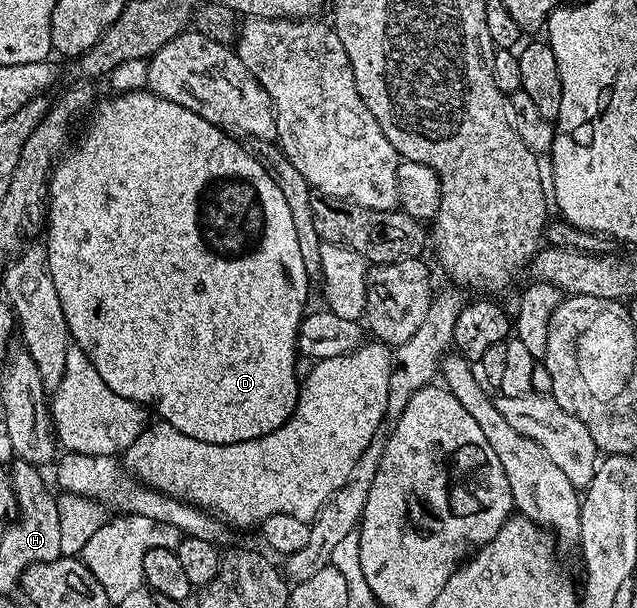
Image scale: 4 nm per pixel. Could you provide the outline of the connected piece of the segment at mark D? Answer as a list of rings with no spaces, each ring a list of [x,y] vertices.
[[[141,89],[121,93],[114,101],[98,100],[81,142],[77,146],[74,144],[49,174],[49,234],[43,238],[43,244],[55,291],[59,291],[59,303],[63,303],[70,338],[76,348],[82,349],[87,359],[91,359],[103,383],[107,383],[115,395],[123,395],[123,399],[131,399],[150,410],[153,408],[158,413],[156,416],[175,427],[175,431],[208,445],[259,439],[287,423],[297,406],[299,392],[297,332],[307,312],[305,300],[309,297],[311,282],[303,267],[303,255],[299,255],[291,210],[287,207],[287,199],[283,199],[283,191],[275,187],[275,179],[271,179],[267,170],[242,147],[240,140],[207,123],[207,119],[188,107],[179,107],[179,103],[171,103]]]

